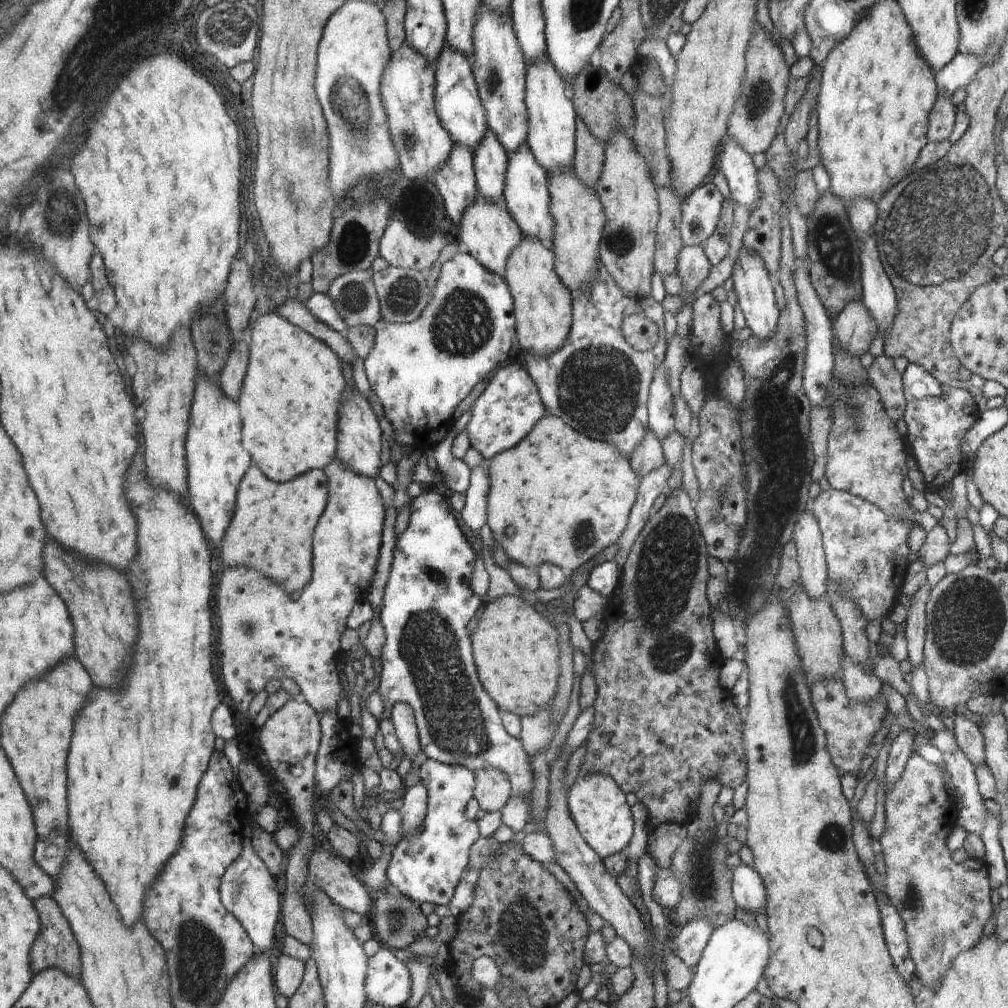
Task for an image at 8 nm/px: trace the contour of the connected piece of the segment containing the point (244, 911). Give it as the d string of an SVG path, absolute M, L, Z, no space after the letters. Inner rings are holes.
M250 838L244 840L241 853L242 856L229 866L228 872L223 876L222 900L228 910L241 919L244 930L253 942L256 954L266 953L275 941L274 926L281 918L282 894L278 893L276 880L266 868L266 864L254 852Z

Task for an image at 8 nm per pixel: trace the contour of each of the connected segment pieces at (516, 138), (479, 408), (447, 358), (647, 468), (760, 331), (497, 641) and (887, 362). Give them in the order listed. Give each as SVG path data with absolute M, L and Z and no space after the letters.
M482 2L476 8L472 33L472 54L469 58L477 81L481 102L492 129L507 150L517 152L528 138L528 110L525 105L526 62L521 43L513 27L511 13L501 13Z
M506 364L493 374L484 392L469 408L472 416L465 429L471 446L480 452L484 460L488 461L498 453L520 444L544 417L546 409L536 385L520 364Z
M459 253L446 261L430 293L428 304L411 323L386 323L374 326L375 341L364 359L364 368L371 390L382 403L384 414L394 432L394 445L389 447L387 461L398 464L409 449L422 452L442 440L445 430L454 424L454 409L470 391L490 374L512 348L514 315L509 285L501 275L490 271L469 253Z
M648 428L642 442L632 451L629 461L638 475L644 476L665 462L660 441Z
M742 247L734 261L731 276L733 289L737 294L737 304L743 312L748 328L752 330L752 335L763 341L769 340L776 332L779 324L778 314L781 312L778 312L774 302L774 290L766 272L765 262L758 253L747 251Z
M503 595L489 599L483 612L480 613L479 625L473 632L474 658L477 659L478 674L485 690L497 702L498 708L513 712L516 716L529 717L540 709L548 707L552 696L557 694L558 676L558 643L559 634L556 628L534 610L534 604L518 595Z
M884 353L874 357L867 368L867 378L879 392L888 416L893 421L902 421L905 413L905 396L902 375L894 367L894 361Z

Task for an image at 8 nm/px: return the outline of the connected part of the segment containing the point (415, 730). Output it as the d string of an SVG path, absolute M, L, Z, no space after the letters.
M397 703L391 710L390 720L393 722L396 736L410 760L415 758L421 748L420 728L417 726L413 707L408 703Z

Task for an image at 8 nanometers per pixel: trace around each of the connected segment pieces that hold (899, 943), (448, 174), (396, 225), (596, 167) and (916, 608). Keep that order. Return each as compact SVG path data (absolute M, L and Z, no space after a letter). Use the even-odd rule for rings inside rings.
M874 887L874 890L877 896L879 913L881 914L886 946L897 971L908 982L915 974L915 964L909 953L907 934L902 917L885 894L878 895L877 887Z
M454 143L449 160L432 178L443 198L446 212L456 226L478 196L474 164L471 150L466 145Z
M390 220L380 240L380 255L393 267L426 273L440 256L448 237L436 232L431 237L418 238L400 220Z
M580 118L576 131L576 154L572 169L582 183L594 188L605 159L605 144L590 132Z
M927 581L911 596L910 608L907 612L905 633L907 651L912 666L923 662L923 646L925 641L925 628L927 625L925 604L928 602L931 586Z

